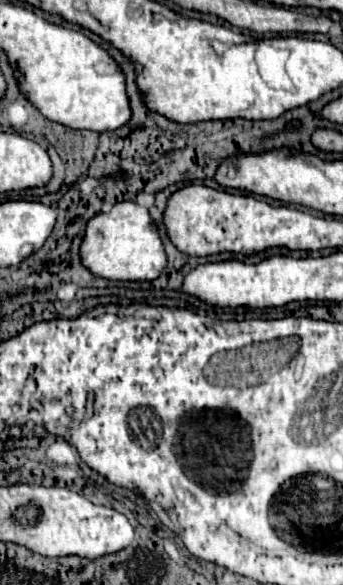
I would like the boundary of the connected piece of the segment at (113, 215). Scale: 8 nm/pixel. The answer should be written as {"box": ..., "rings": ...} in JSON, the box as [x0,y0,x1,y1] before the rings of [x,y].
{"box":[79,202,165,280],"rings":[[[117,202],[109,212],[87,220],[79,256],[85,268],[107,280],[155,280],[165,268],[165,250],[147,208],[133,202]]]}

